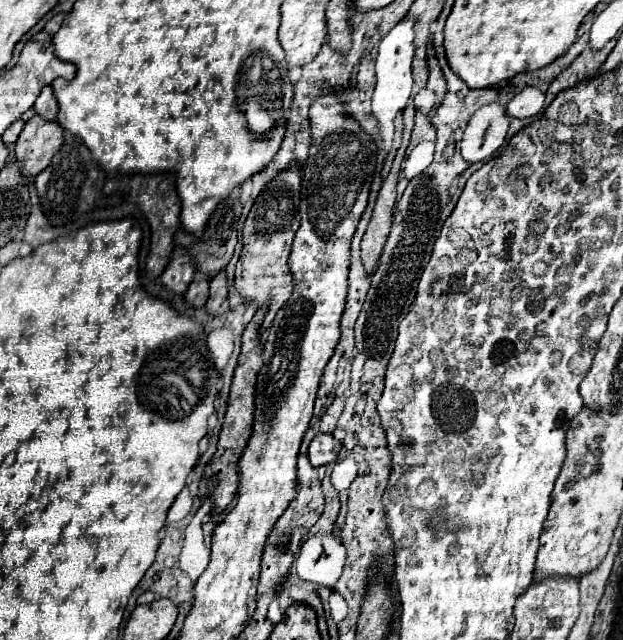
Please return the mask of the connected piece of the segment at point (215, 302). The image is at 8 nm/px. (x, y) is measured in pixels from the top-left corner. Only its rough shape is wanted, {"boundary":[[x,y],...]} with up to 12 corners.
{"boundary":[[227,273],[211,279],[205,309],[211,315],[229,311]]}

